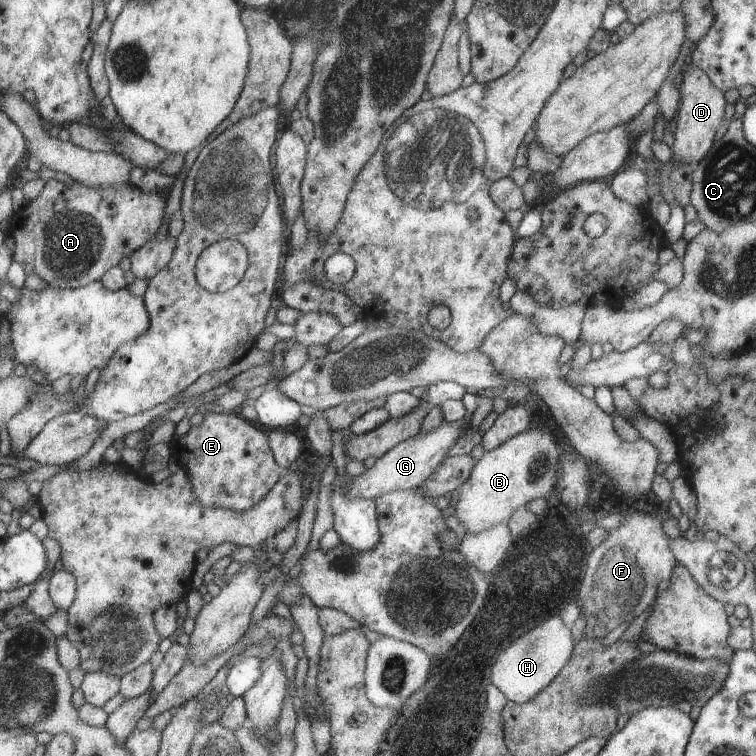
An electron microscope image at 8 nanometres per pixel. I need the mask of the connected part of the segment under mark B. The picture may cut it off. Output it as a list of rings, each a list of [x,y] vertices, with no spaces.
[[[531,424],[528,430],[513,436],[504,444],[484,453],[480,459],[476,460],[469,477],[459,486],[460,496],[458,496],[453,515],[464,524],[466,534],[477,535],[496,525],[507,525],[510,512],[516,510],[518,506],[524,506],[530,500],[537,498],[551,499],[556,484],[556,464],[559,464],[558,456],[560,456],[560,450],[552,435],[554,434],[546,428],[546,425],[534,427]]]

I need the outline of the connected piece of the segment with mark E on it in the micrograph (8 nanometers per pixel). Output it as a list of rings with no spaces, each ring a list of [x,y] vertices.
[[[208,410],[205,412],[204,422],[199,427],[190,427],[189,432],[182,439],[173,438],[169,444],[171,456],[176,458],[182,468],[191,475],[196,498],[205,507],[222,507],[238,512],[248,510],[264,500],[284,472],[272,456],[266,434],[230,411],[215,413]]]

